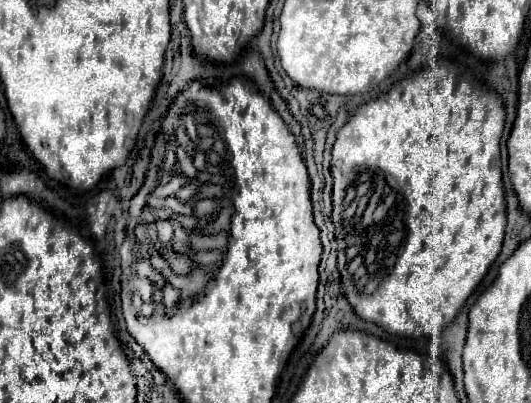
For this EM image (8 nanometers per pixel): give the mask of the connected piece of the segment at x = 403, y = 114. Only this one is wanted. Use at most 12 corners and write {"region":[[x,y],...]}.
{"region":[[436,65],[332,147],[354,313],[444,327],[506,229],[502,99]]}

